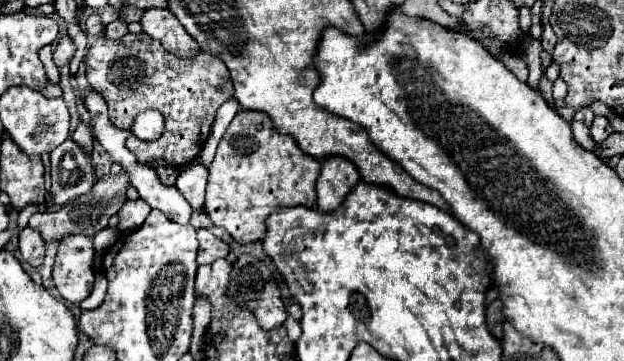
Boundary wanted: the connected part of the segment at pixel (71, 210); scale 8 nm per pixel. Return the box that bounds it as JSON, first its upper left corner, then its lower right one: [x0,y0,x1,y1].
[30,172,130,242]

